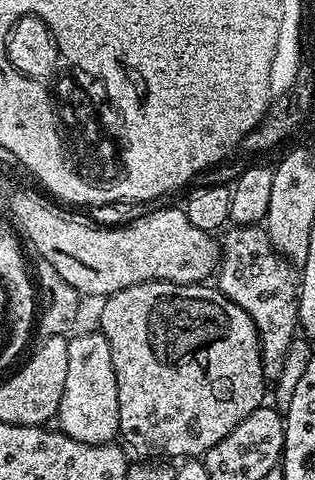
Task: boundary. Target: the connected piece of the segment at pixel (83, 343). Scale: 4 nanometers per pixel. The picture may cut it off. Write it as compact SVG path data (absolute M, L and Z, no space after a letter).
M101 331L77 333L68 339L68 375L64 398L56 417L57 427L68 438L85 444L108 444L118 436L122 417L122 397L116 394L116 370L112 370L112 352Z

